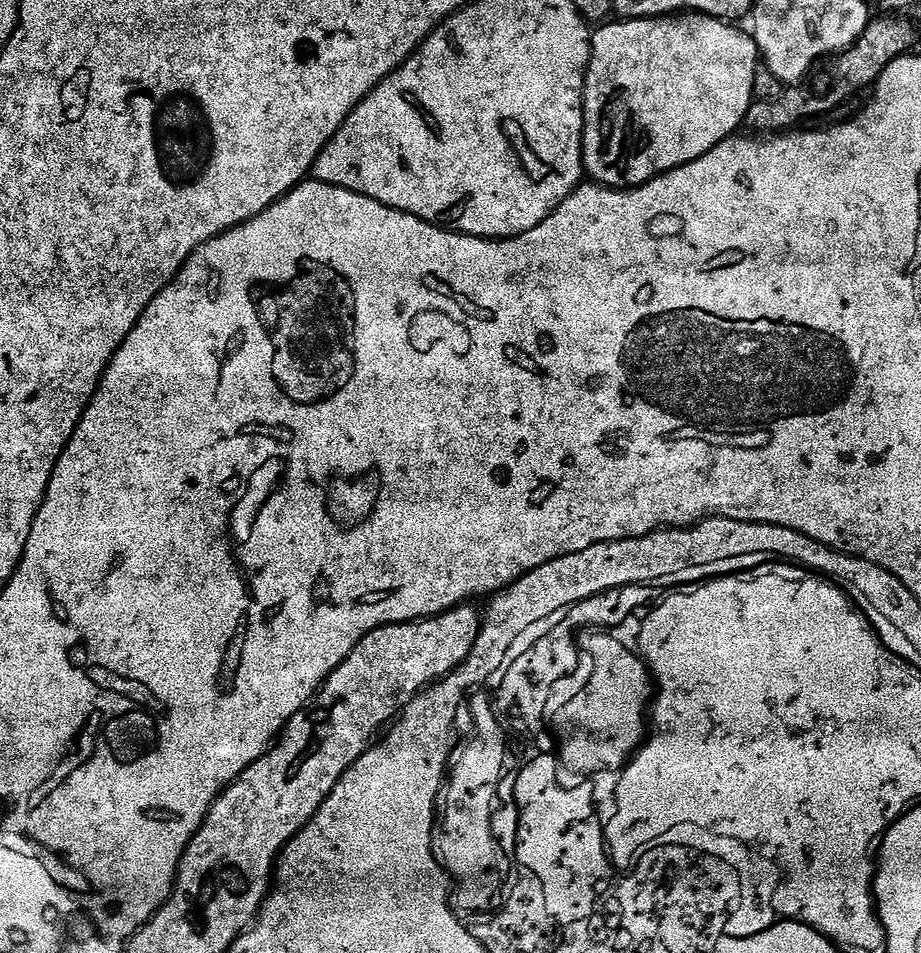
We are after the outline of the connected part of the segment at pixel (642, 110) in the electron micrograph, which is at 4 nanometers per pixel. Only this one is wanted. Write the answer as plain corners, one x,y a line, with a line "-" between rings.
702,12
657,16
655,20
621,20
616,24
604,22
593,31
592,57
584,79
584,170
595,183
605,188
637,188
664,172
674,170
694,158
702,158
743,125
750,106
754,103
755,68
762,62
762,53
755,39
735,23

